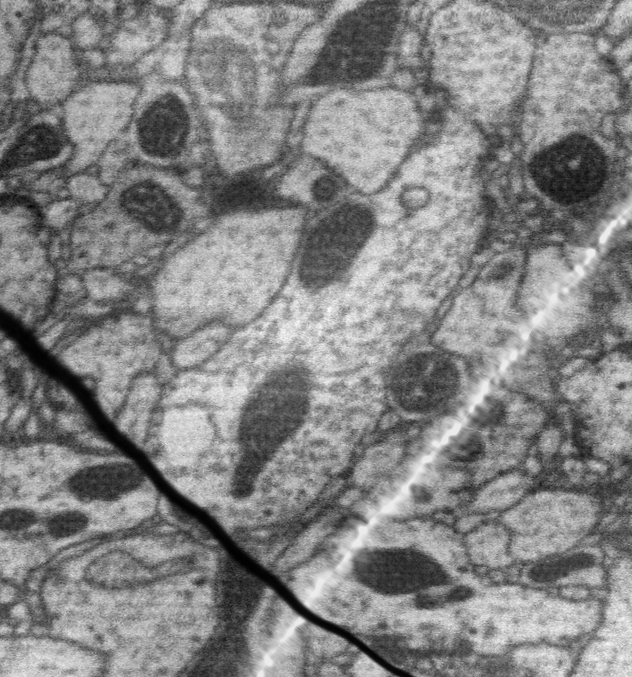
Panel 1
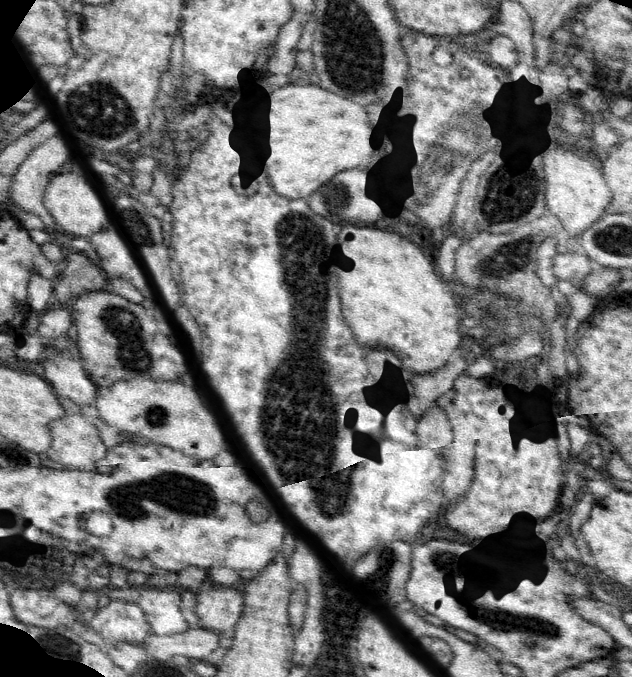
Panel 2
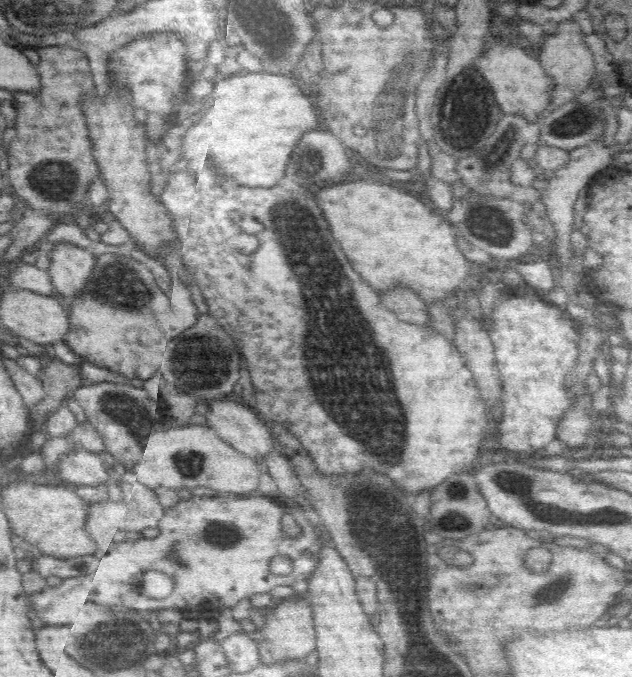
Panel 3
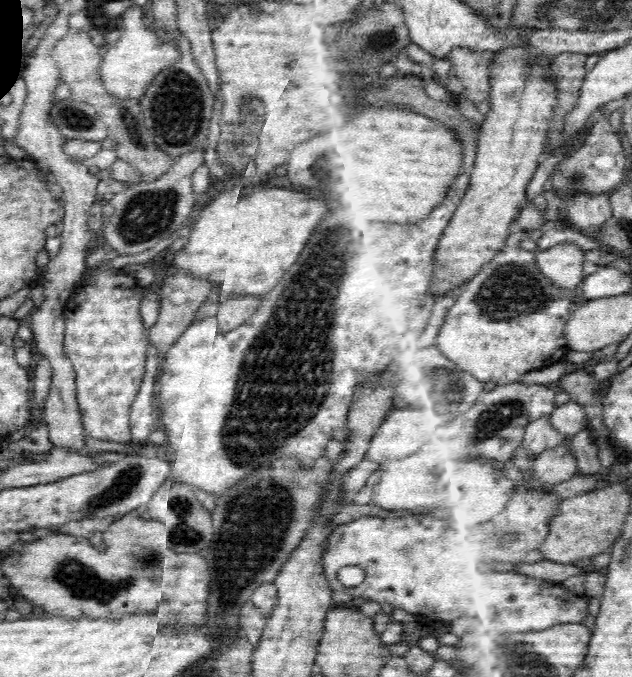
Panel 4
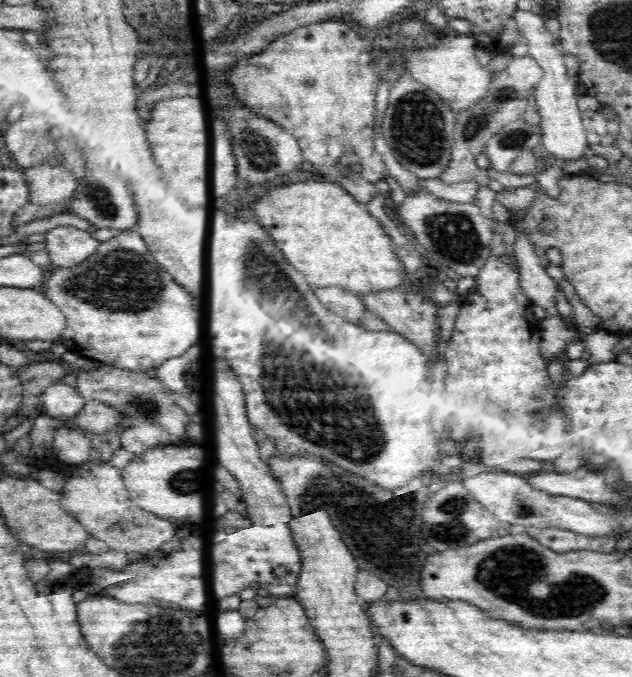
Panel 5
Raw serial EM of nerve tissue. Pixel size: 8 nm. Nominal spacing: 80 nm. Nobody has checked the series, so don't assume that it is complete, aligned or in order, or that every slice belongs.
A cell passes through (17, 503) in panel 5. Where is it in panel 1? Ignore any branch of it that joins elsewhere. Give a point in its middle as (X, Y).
(548, 521)

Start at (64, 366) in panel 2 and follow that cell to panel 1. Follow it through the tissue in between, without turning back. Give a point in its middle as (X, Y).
(501, 493)

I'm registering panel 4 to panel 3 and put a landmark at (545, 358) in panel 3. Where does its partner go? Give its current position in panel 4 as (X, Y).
(91, 352)

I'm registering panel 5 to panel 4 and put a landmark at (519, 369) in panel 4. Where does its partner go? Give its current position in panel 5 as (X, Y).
(118, 359)

